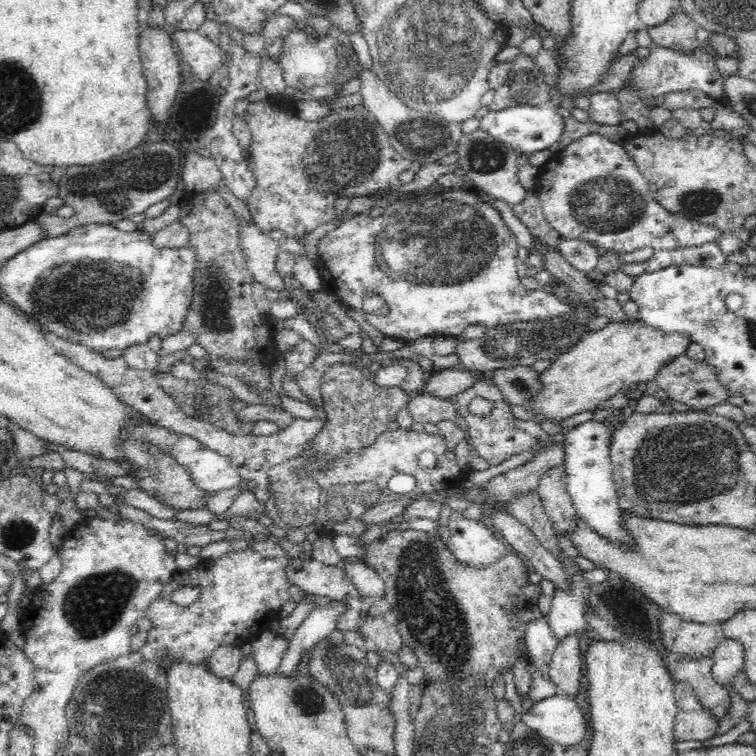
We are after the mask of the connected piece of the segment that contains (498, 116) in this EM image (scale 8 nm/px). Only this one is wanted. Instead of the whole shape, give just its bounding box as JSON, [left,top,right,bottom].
[479,105,565,154]

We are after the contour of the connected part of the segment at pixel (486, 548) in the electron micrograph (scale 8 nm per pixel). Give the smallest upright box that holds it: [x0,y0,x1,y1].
[447,511,510,564]

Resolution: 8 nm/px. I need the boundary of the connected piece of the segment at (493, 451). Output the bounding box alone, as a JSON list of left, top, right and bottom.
[457,378,538,466]

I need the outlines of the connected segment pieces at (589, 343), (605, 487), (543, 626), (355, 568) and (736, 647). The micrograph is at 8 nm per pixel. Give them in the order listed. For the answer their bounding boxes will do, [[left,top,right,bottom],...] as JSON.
[[526,320,692,422],[562,420,637,552],[526,616,558,674],[338,560,385,598],[711,638,745,686]]

